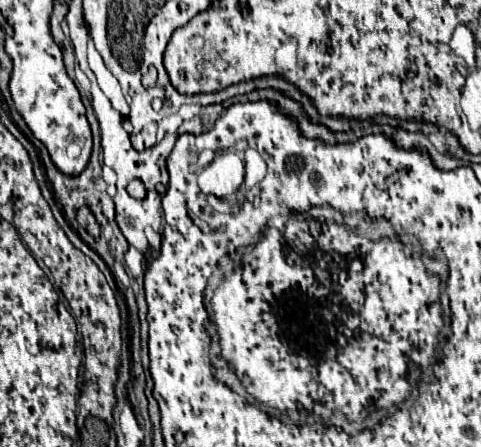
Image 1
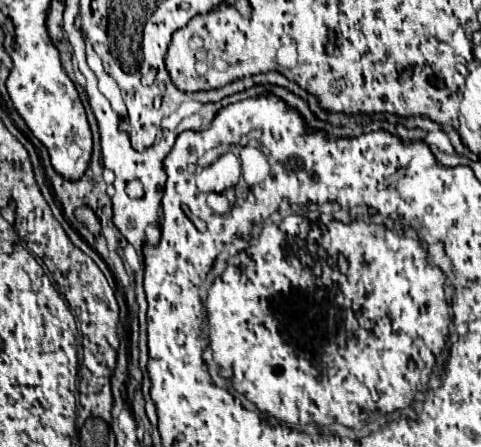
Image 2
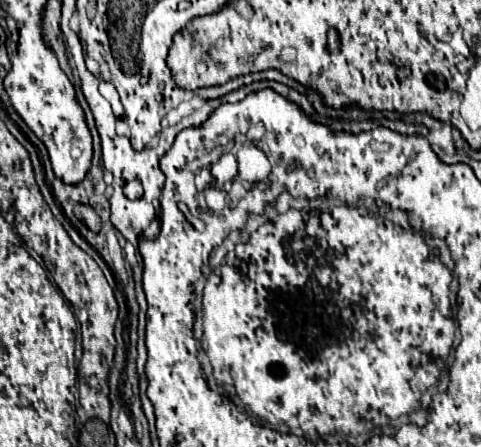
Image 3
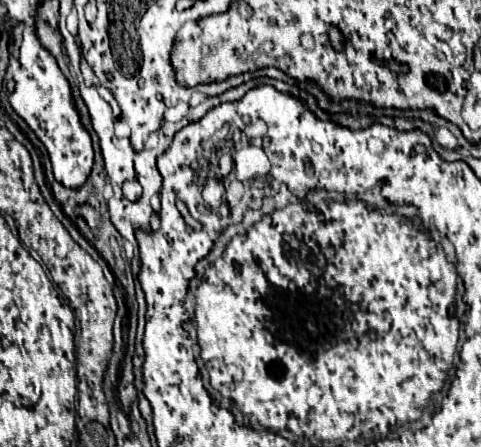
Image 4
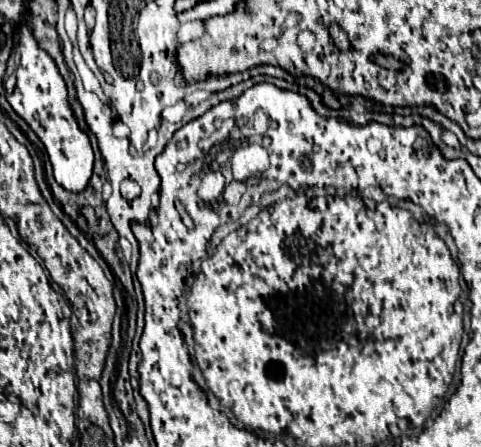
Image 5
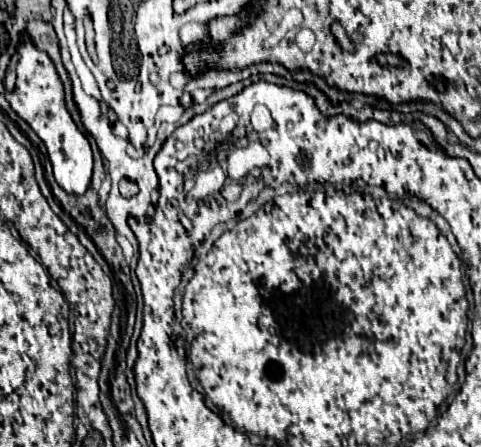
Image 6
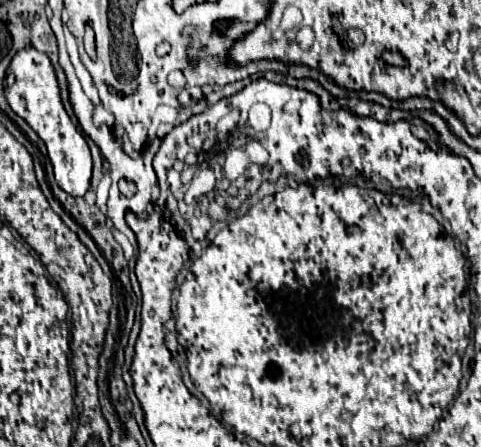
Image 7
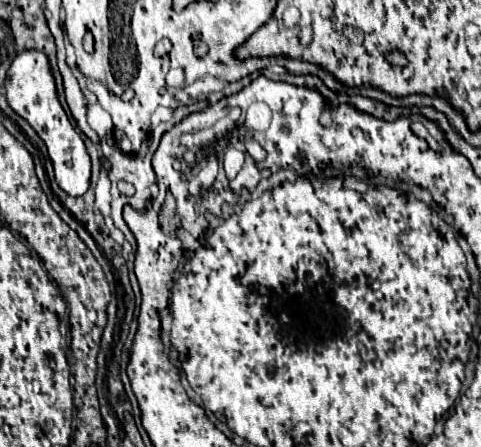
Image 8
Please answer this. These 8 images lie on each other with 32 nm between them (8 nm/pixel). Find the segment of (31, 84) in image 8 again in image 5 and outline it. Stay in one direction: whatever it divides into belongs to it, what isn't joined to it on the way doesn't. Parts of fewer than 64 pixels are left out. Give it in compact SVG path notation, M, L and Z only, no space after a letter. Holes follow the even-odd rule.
M26 26L18 32L18 40L8 62L8 74L16 74L16 88L6 98L14 112L24 118L28 126L36 132L36 136L44 142L54 168L56 182L66 190L82 192L90 182L94 162L88 134L82 132L74 120L74 114L68 106L66 84L54 60L48 56L48 52L38 48L34 36Z

